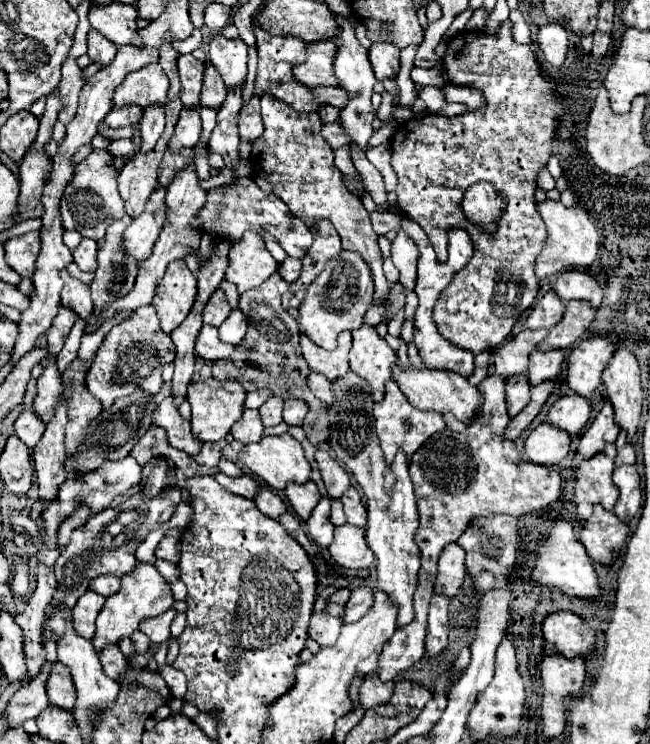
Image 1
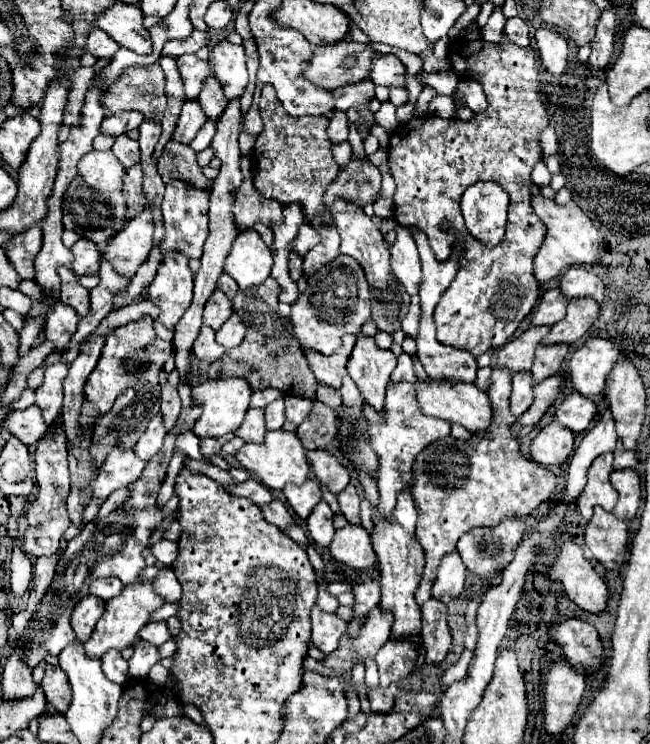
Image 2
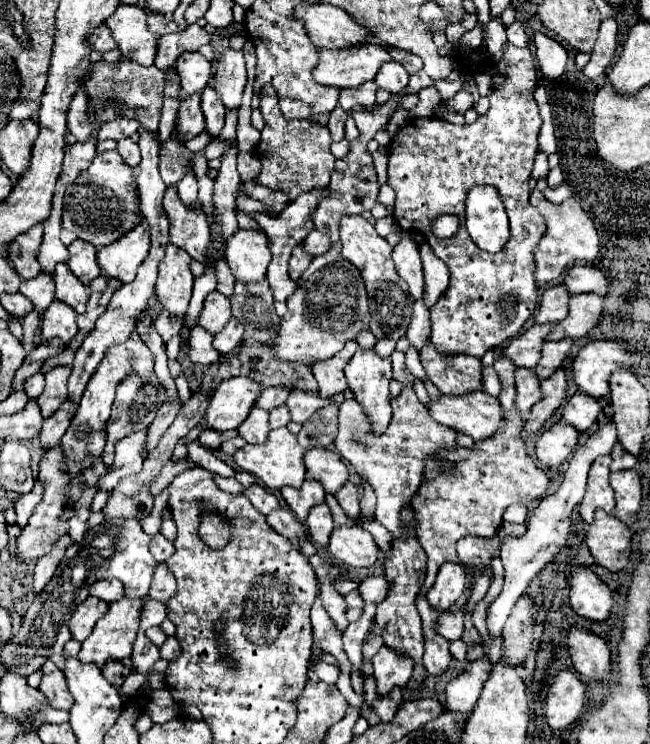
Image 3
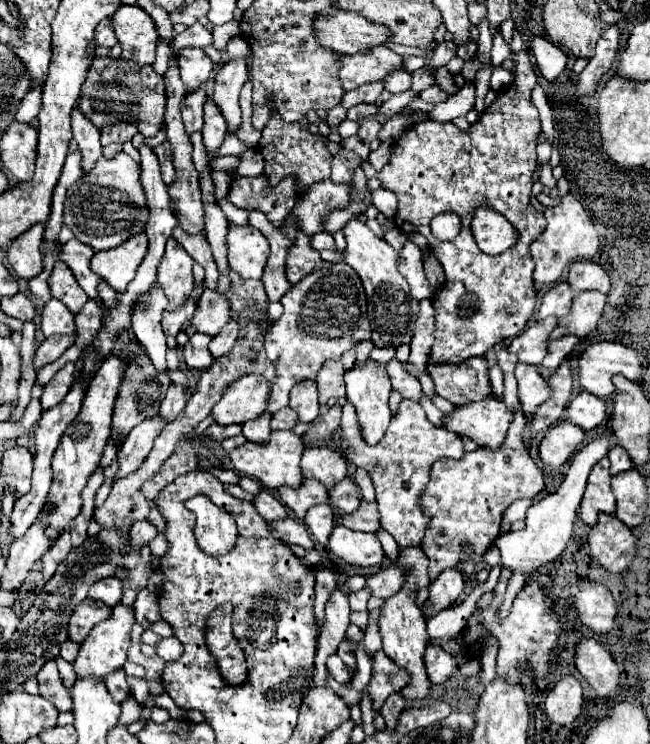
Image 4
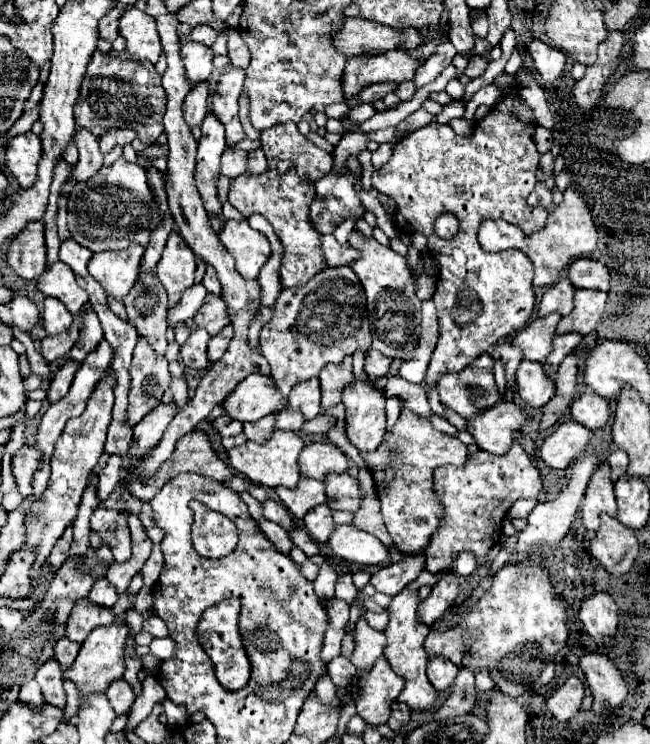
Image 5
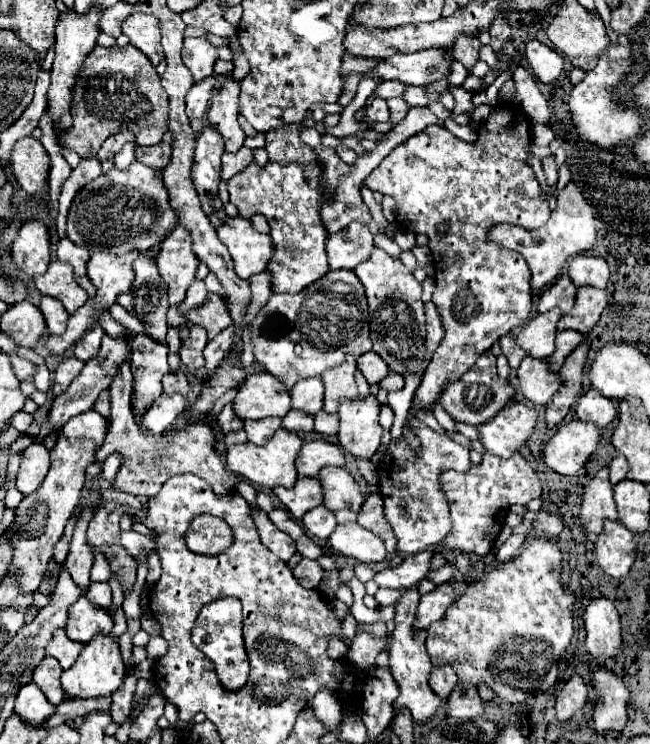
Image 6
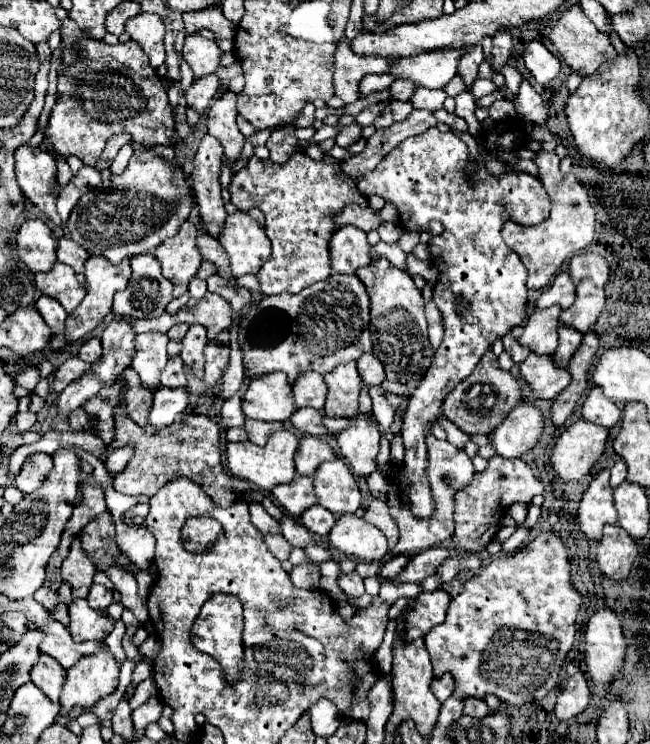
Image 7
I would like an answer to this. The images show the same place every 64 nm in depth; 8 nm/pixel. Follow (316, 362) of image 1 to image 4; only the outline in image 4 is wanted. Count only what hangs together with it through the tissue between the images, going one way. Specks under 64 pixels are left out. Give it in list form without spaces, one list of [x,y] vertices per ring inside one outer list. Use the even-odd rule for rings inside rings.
[[[348,350],[340,360],[330,360],[322,364],[316,376],[322,404],[328,404],[328,400],[342,398],[346,394],[344,372],[348,372],[352,366],[354,366],[354,350]]]

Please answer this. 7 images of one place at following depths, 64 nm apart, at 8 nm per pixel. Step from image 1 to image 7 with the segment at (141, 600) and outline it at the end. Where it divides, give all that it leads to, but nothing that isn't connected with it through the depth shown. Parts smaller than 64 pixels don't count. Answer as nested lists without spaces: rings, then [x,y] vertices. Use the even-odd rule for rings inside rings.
[[[104,646],[98,654],[80,658],[72,668],[68,668],[68,678],[60,692],[60,714],[68,718],[72,708],[90,710],[100,698],[118,688],[118,674],[120,666],[108,646]]]

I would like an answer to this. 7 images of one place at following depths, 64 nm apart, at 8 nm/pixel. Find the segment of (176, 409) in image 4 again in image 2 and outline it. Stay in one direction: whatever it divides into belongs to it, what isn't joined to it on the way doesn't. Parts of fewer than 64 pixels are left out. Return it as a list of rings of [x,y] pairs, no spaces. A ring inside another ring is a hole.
[[[156,414],[150,422],[150,426],[146,428],[146,432],[142,434],[142,438],[138,440],[138,444],[134,446],[134,452],[146,462],[148,458],[152,458],[154,454],[158,454],[158,450],[162,448],[164,436],[166,436],[166,426],[162,422],[162,414]]]

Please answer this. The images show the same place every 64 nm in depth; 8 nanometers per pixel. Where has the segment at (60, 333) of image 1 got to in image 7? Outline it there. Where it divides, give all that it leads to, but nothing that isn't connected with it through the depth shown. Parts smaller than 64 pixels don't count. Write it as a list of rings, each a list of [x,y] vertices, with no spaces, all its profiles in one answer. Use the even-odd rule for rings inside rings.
[[[40,296],[34,302],[34,308],[40,312],[40,316],[44,318],[44,322],[50,326],[52,334],[60,334],[64,330],[64,320],[66,320],[66,310],[62,308],[60,302],[56,302],[50,296]]]

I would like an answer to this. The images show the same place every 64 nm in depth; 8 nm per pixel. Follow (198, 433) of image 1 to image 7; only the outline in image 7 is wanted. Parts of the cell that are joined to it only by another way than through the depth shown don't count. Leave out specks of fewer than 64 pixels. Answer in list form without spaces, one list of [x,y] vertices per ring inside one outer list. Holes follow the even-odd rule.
[[[282,372],[254,378],[242,400],[242,412],[248,418],[256,418],[256,420],[284,422],[296,410],[298,406],[292,398],[292,384]]]

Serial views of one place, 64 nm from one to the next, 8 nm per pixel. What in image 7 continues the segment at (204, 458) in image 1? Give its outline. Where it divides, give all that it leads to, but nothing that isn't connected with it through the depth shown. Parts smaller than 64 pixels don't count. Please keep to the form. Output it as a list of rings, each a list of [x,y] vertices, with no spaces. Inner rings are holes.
[[[245,369],[242,388],[240,388],[234,396],[230,396],[230,398],[224,402],[224,406],[222,406],[222,424],[224,424],[226,428],[242,426],[244,420],[246,420],[246,416],[244,416],[244,412],[242,412],[242,398],[244,398],[244,392],[246,392],[249,385],[249,377],[248,371]]]

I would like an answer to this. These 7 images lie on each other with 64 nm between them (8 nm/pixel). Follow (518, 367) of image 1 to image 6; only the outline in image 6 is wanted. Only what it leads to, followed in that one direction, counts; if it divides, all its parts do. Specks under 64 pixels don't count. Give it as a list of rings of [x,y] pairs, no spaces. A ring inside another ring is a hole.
[[[550,310],[546,314],[536,314],[516,336],[520,348],[524,348],[534,358],[550,358],[556,348],[556,324],[560,320],[560,310]]]

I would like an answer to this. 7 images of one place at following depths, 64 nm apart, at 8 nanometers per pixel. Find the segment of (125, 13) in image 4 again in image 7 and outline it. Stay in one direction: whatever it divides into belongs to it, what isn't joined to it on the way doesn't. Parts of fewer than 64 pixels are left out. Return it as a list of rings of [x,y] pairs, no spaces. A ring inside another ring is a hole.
[[[138,14],[126,22],[126,32],[132,40],[138,40],[142,50],[150,58],[150,66],[156,70],[164,64],[164,22],[158,14]]]

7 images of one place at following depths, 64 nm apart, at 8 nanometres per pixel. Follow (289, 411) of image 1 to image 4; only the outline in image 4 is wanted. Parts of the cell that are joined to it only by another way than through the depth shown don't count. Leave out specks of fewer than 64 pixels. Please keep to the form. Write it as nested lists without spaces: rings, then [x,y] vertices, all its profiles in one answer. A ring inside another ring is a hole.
[[[304,380],[298,382],[298,386],[294,386],[294,390],[290,392],[290,404],[292,410],[298,412],[300,422],[312,422],[318,418],[318,390],[316,390],[316,382],[314,380]]]

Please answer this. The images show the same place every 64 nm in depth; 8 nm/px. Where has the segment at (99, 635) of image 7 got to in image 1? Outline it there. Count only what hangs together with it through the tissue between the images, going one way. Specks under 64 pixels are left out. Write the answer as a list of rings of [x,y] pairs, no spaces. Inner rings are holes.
[[[90,590],[78,598],[74,612],[72,612],[76,634],[80,634],[86,640],[90,640],[94,636],[94,630],[96,630],[94,622],[96,622],[98,612],[102,610],[102,606],[104,606],[104,598]]]

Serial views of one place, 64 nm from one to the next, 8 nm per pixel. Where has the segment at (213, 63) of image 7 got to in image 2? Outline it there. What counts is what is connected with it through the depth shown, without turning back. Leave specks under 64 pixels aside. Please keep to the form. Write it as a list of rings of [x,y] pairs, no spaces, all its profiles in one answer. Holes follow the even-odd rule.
[[[184,54],[176,62],[178,62],[182,82],[184,82],[186,100],[198,98],[198,94],[202,90],[202,84],[210,74],[210,64],[200,60],[196,54]]]

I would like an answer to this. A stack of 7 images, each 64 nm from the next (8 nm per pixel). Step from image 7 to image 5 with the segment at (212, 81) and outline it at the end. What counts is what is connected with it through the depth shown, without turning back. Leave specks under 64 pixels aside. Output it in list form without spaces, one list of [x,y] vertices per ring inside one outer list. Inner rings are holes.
[[[200,82],[198,86],[192,86],[192,90],[184,102],[184,118],[190,126],[202,124],[202,120],[208,112],[208,96],[210,96],[208,82]]]

